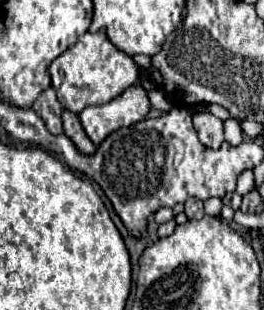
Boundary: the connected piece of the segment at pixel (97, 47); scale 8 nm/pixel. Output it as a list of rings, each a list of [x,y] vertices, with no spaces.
[[[100,29],[98,33],[84,33],[72,49],[64,51],[52,61],[48,71],[60,103],[72,113],[80,113],[92,103],[108,103],[140,79],[140,67],[136,65],[132,55],[126,57],[124,51],[112,47],[104,29]]]

